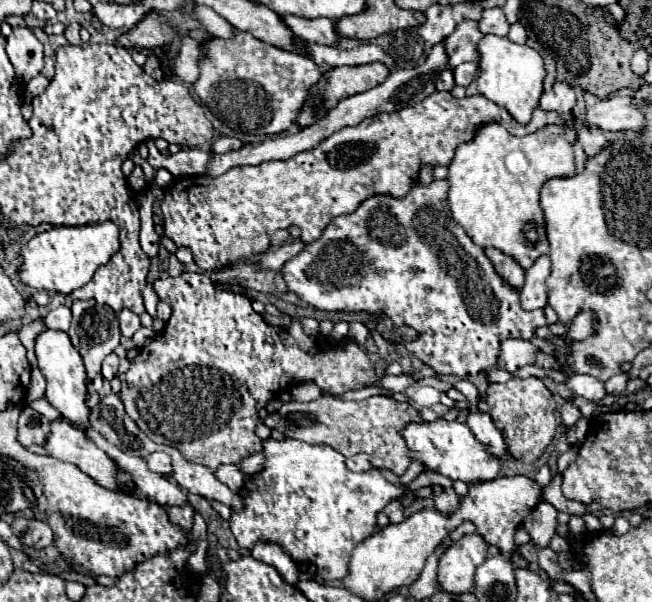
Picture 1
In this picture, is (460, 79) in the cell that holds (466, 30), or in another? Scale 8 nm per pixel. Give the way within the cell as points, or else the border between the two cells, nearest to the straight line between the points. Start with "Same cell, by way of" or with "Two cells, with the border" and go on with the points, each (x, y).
Two cells, with the border (452, 70), (455, 69), (457, 65), (461, 65), (461, 63), (478, 63)

